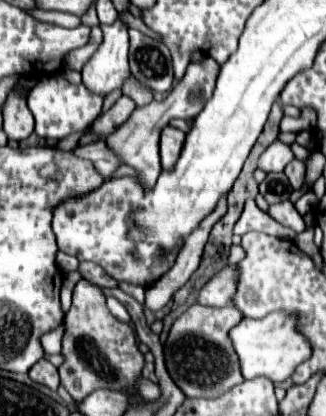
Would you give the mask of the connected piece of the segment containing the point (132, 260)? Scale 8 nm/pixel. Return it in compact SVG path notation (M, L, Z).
M122 176L122 178L106 180L92 194L86 194L82 198L70 198L68 202L60 204L54 210L54 220L52 220L52 228L54 228L60 252L76 256L78 260L90 260L90 262L100 264L118 282L130 282L144 288L156 282L162 274L166 274L172 268L182 248L182 242L180 240L176 242L176 250L172 250L172 254L162 254L156 266L146 266L142 260L138 260L132 254L134 244L128 232L132 226L134 210L142 206L146 192L148 188L142 186L138 178Z

